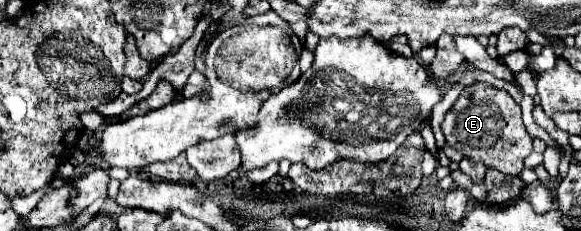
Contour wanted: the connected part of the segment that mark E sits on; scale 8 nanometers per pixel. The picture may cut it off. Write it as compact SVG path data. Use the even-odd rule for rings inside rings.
M488 83L468 85L442 121L442 133L450 147L464 149L476 161L496 167L506 175L518 175L524 169L524 159L532 153L532 137L524 129L520 105L504 91Z

